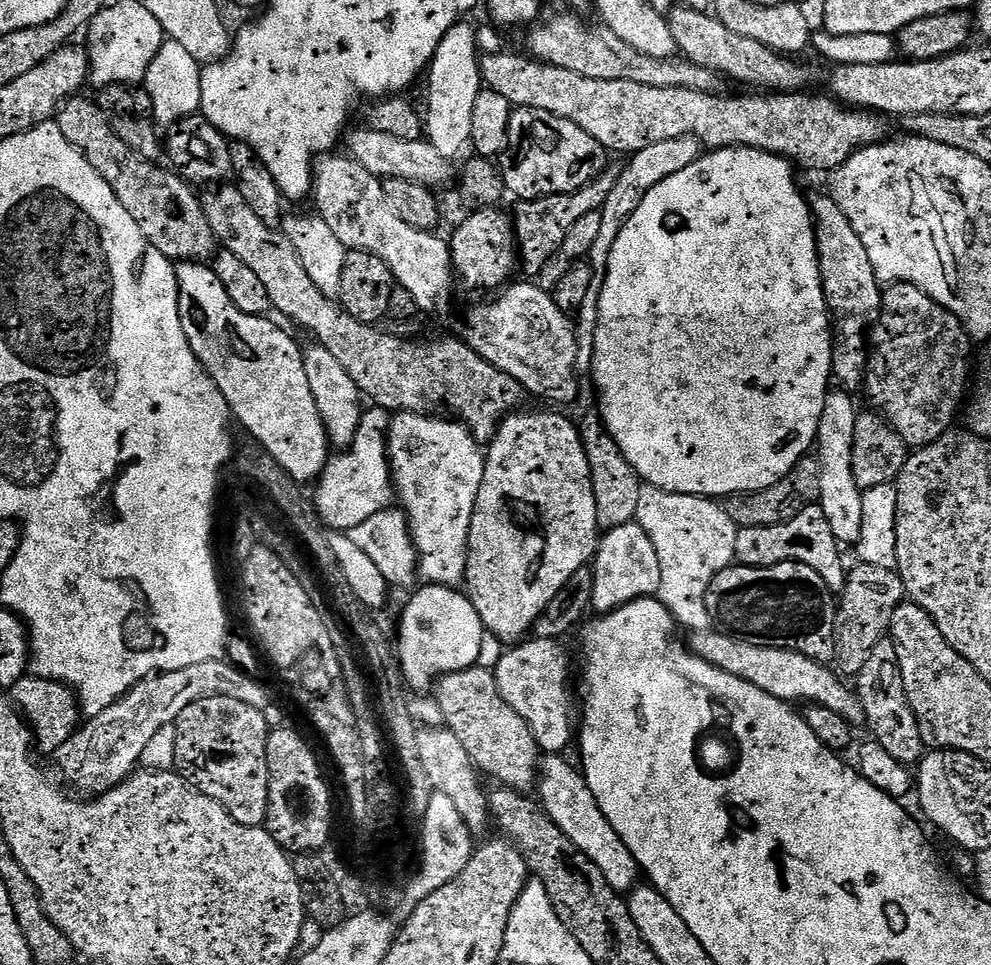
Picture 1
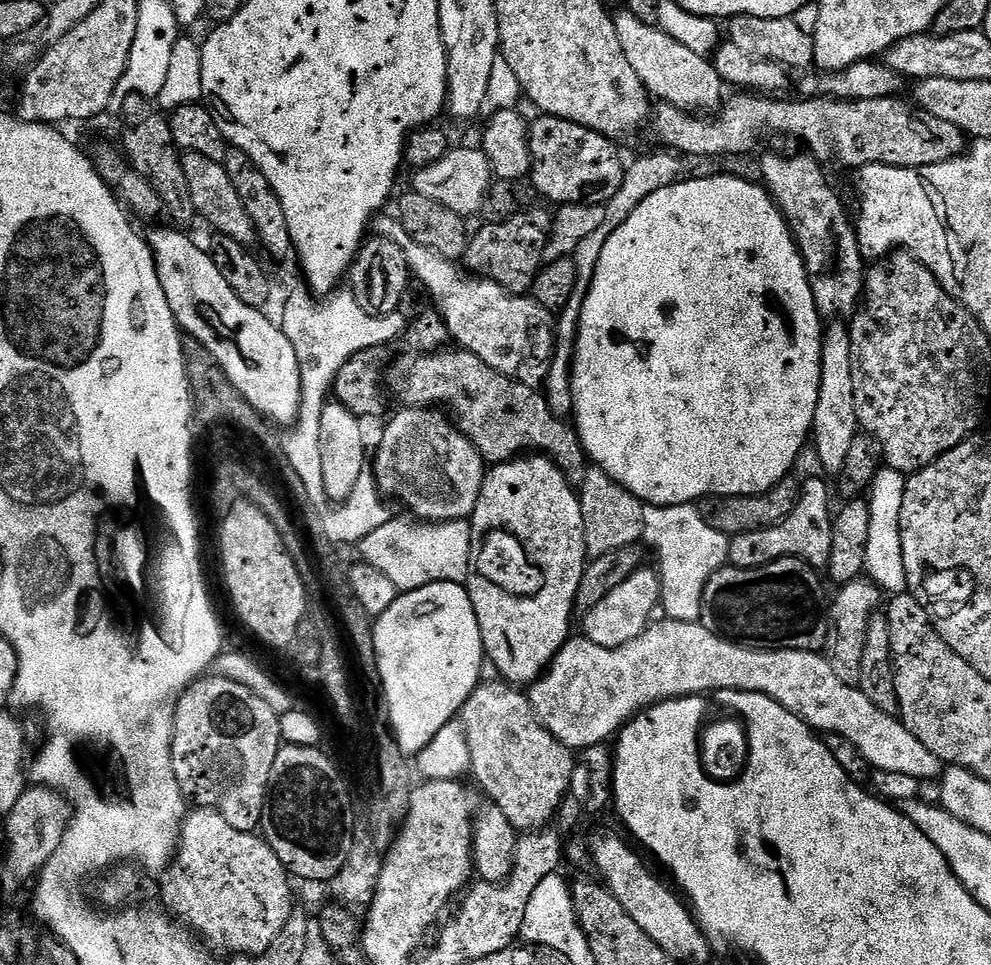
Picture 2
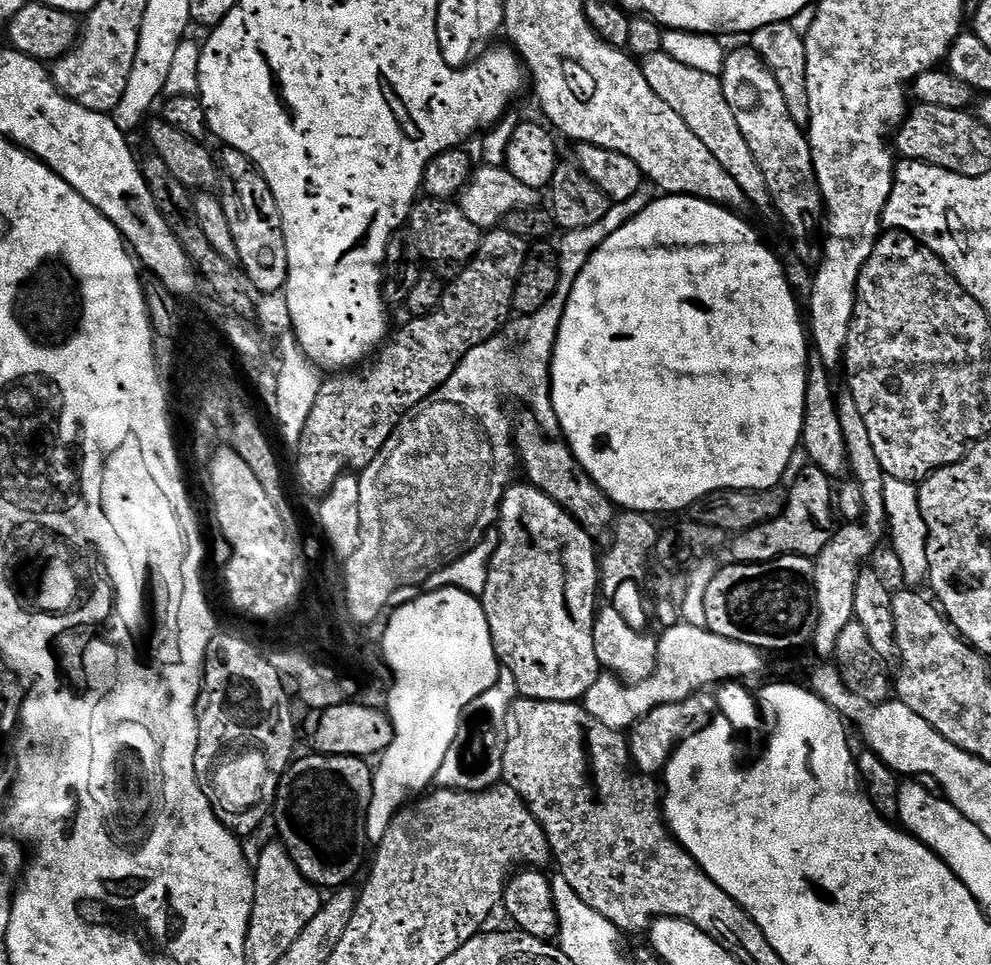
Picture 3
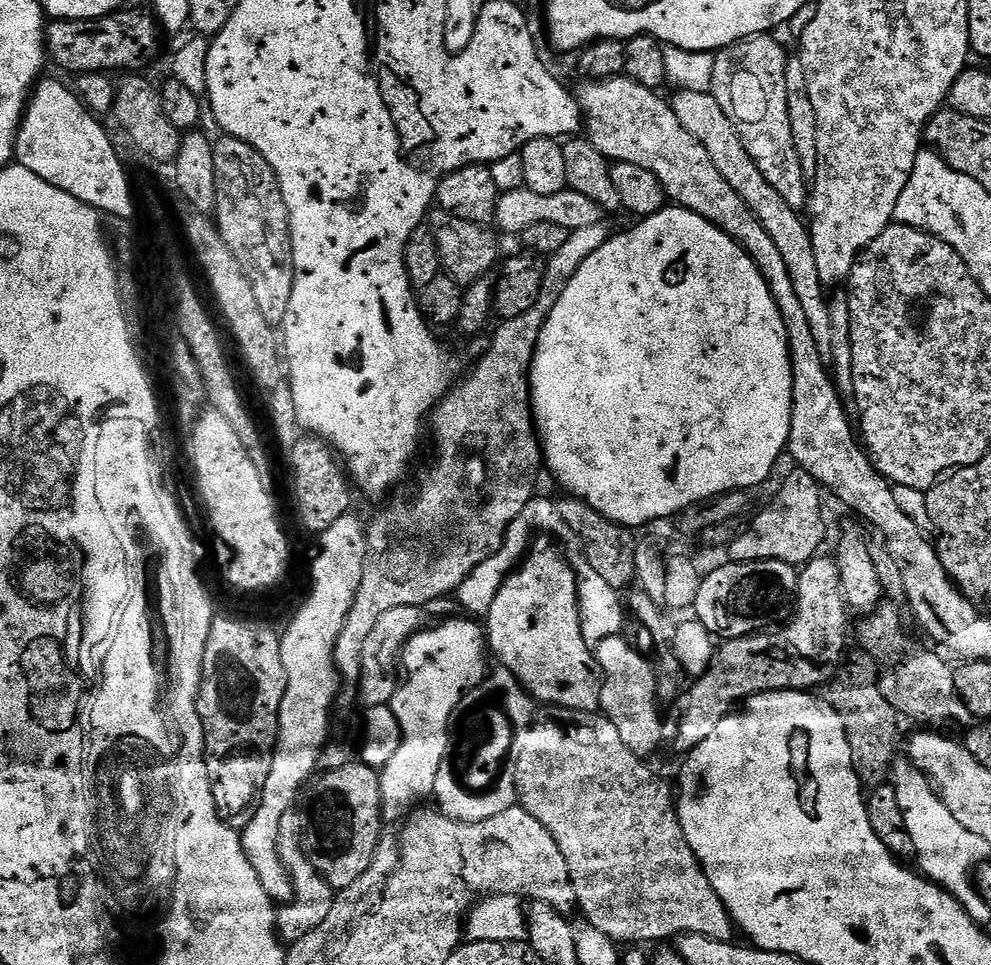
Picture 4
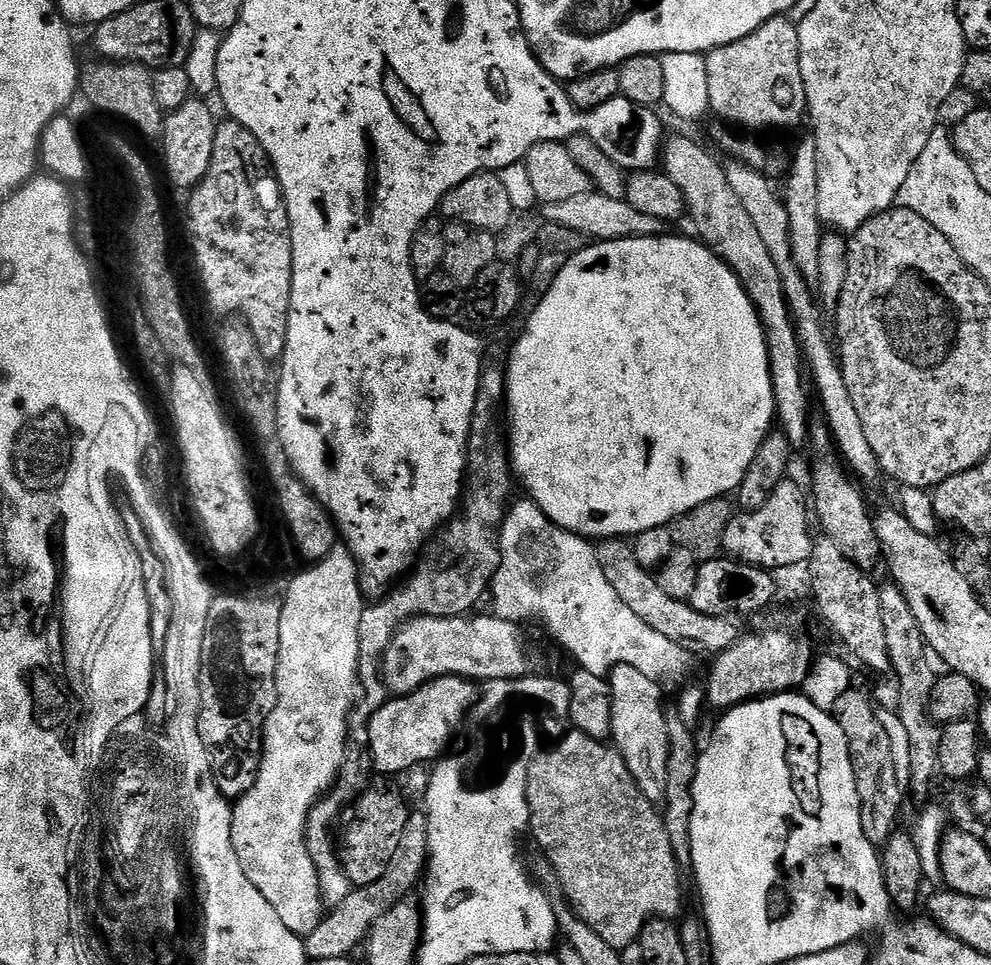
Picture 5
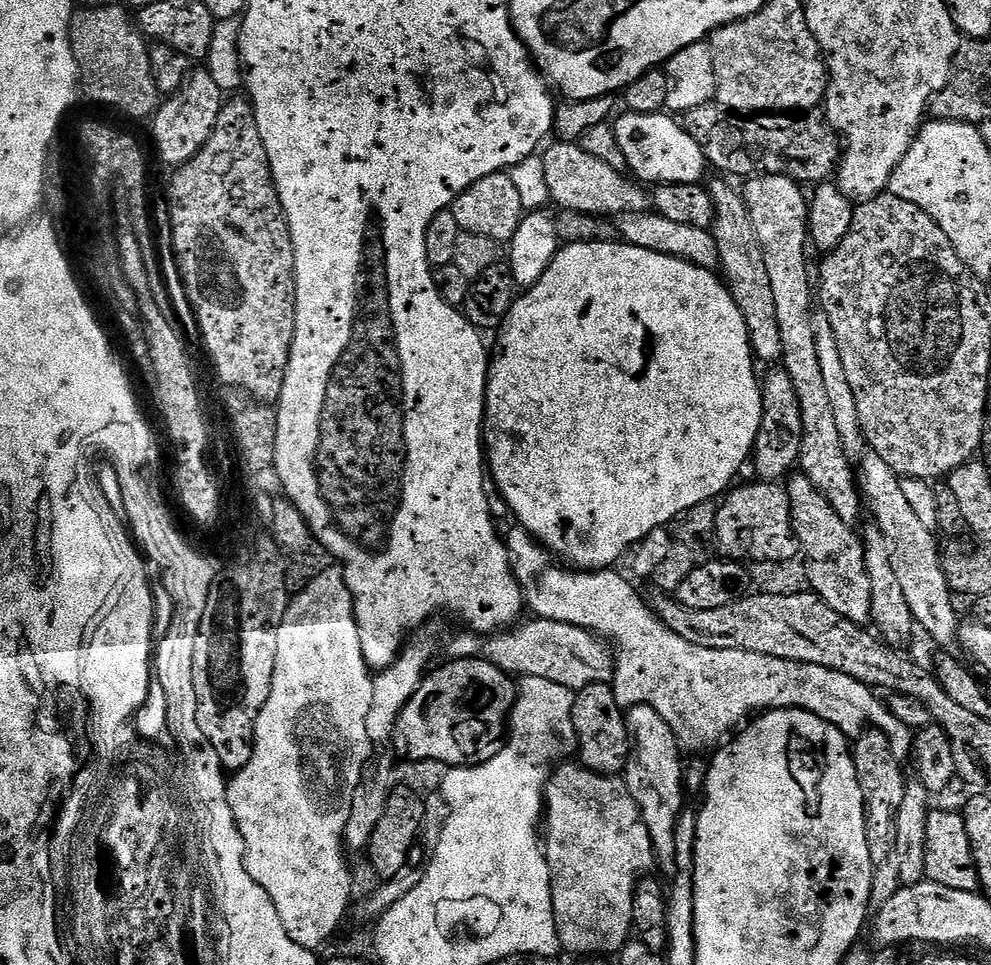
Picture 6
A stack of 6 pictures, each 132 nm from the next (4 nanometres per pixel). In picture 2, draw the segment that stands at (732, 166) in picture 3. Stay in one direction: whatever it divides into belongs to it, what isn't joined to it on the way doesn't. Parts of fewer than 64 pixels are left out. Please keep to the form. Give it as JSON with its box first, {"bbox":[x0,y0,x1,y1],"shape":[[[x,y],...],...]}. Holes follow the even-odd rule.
{"bbox":[614,10,726,114],"shape":[[[627,10],[615,13],[614,19],[618,42],[622,42],[622,54],[626,54],[630,66],[634,66],[634,74],[642,78],[649,97],[672,104],[689,114],[712,114],[721,107],[726,96],[726,85],[709,57],[694,54],[686,46],[674,42],[674,38],[658,26],[638,22],[638,18]]]}

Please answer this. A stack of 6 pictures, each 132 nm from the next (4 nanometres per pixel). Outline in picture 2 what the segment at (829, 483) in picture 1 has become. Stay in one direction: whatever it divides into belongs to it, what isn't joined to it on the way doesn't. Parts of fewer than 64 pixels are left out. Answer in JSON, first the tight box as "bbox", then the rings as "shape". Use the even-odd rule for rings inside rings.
{"bbox":[810,322,858,474],"shape":[[[832,322],[825,327],[822,342],[822,378],[818,386],[818,406],[810,433],[811,443],[816,443],[816,456],[826,471],[838,474],[846,462],[846,454],[858,434],[856,403],[854,402],[854,370],[850,362],[849,325]]]}

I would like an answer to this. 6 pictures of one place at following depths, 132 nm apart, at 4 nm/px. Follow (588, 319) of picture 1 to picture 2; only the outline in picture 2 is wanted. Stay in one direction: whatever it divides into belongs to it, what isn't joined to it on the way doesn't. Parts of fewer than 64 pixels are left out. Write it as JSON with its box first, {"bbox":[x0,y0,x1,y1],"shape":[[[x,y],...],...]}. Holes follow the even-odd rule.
{"bbox":[552,150,682,369],"shape":[[[668,150],[659,151],[650,156],[640,156],[633,164],[631,161],[625,167],[622,186],[618,190],[618,194],[614,194],[614,198],[610,198],[608,203],[604,205],[606,219],[602,222],[602,226],[598,226],[598,230],[594,230],[594,234],[587,236],[583,242],[578,242],[578,250],[571,256],[574,266],[578,270],[576,292],[570,294],[570,302],[566,302],[566,306],[560,309],[555,317],[556,349],[552,359],[553,369],[571,369],[572,359],[576,356],[576,331],[580,325],[580,311],[586,302],[586,294],[590,290],[594,270],[598,270],[598,258],[602,254],[602,246],[606,246],[610,234],[614,234],[614,230],[618,230],[618,226],[622,226],[622,222],[626,222],[626,218],[630,218],[630,214],[634,214],[634,210],[638,210],[638,206],[642,206],[642,202],[646,202],[646,198],[650,198],[650,194],[654,194],[671,184],[678,184],[682,179],[682,173],[680,173],[681,157]]]}

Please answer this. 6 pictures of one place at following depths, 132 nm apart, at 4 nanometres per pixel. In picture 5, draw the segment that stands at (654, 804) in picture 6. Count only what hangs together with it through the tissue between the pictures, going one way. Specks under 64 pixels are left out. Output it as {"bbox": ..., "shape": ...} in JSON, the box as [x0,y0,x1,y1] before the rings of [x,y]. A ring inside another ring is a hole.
{"bbox":[610,664,671,805],"shape":[[[620,664],[610,673],[612,686],[612,735],[614,747],[622,754],[638,790],[646,794],[653,804],[663,805],[666,798],[666,761],[671,758],[670,725],[664,717],[664,704],[660,701],[661,685],[642,670]]]}

